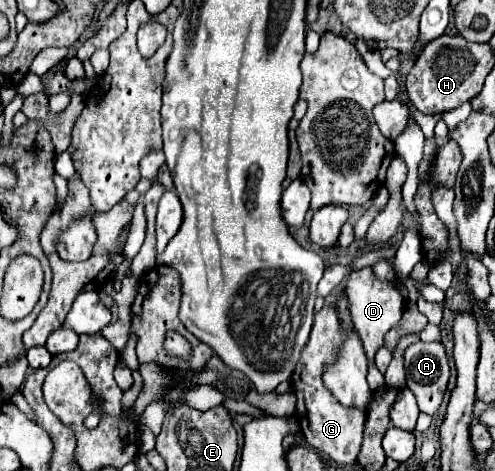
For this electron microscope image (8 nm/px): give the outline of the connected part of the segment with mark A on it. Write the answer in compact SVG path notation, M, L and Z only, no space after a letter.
M416 342L406 350L404 358L408 388L414 392L420 412L436 414L450 380L450 364L444 346L440 342Z

